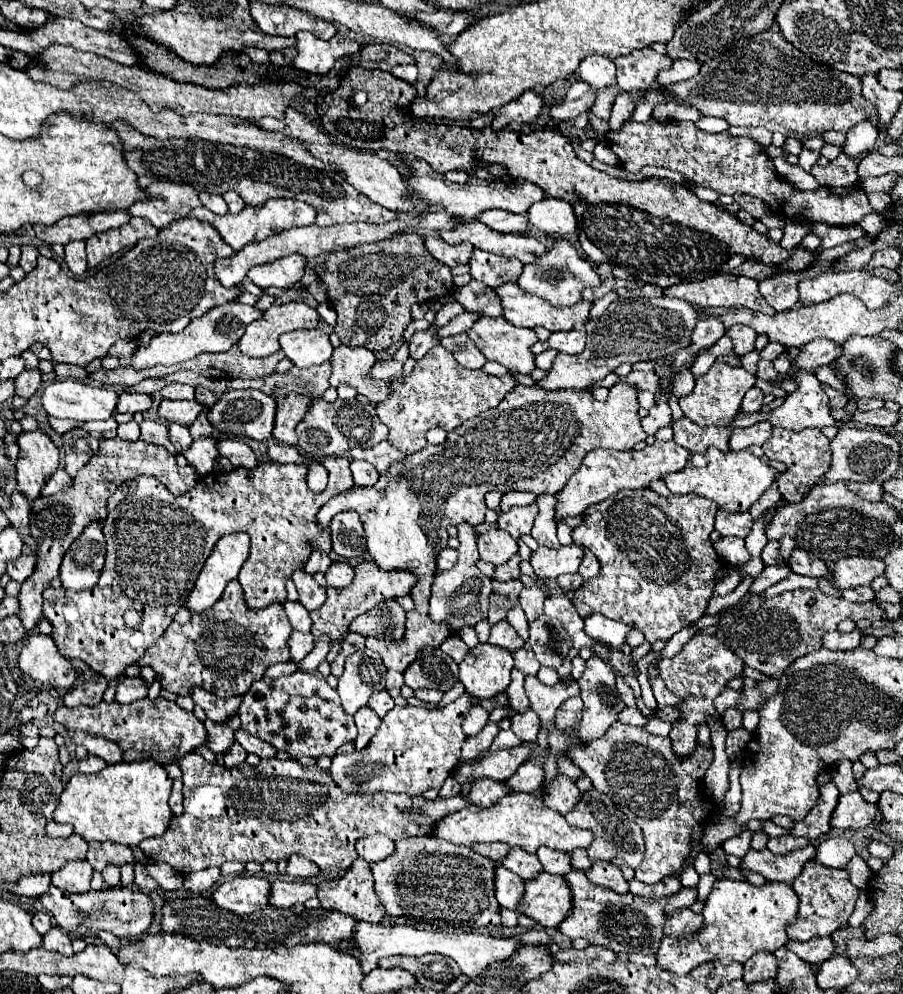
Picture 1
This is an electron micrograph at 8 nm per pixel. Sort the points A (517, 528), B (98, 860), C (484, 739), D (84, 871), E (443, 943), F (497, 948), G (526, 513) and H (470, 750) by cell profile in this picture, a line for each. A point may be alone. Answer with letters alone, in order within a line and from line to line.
A G
B
C H
D
E F

